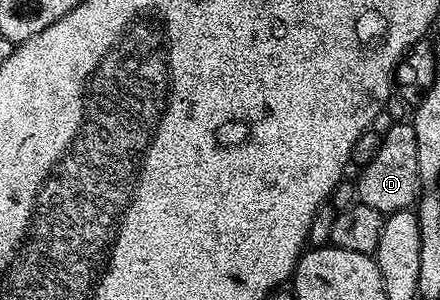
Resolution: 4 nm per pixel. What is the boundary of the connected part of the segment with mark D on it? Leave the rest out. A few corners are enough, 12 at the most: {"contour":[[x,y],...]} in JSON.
{"contour":[[407,120],[384,133],[354,181],[356,200],[382,214],[422,193],[418,142]]}

